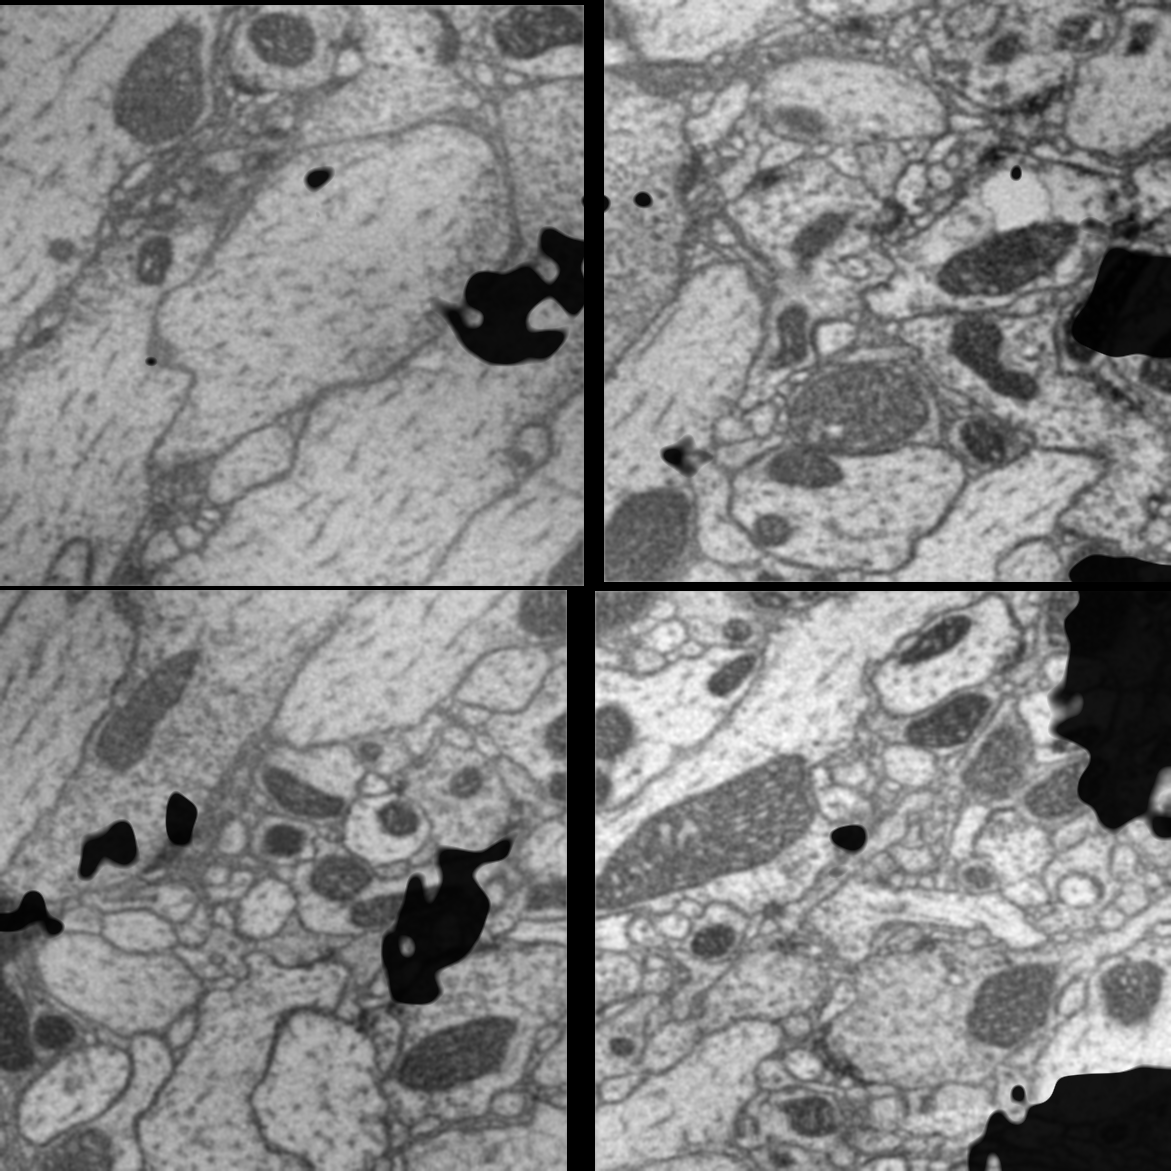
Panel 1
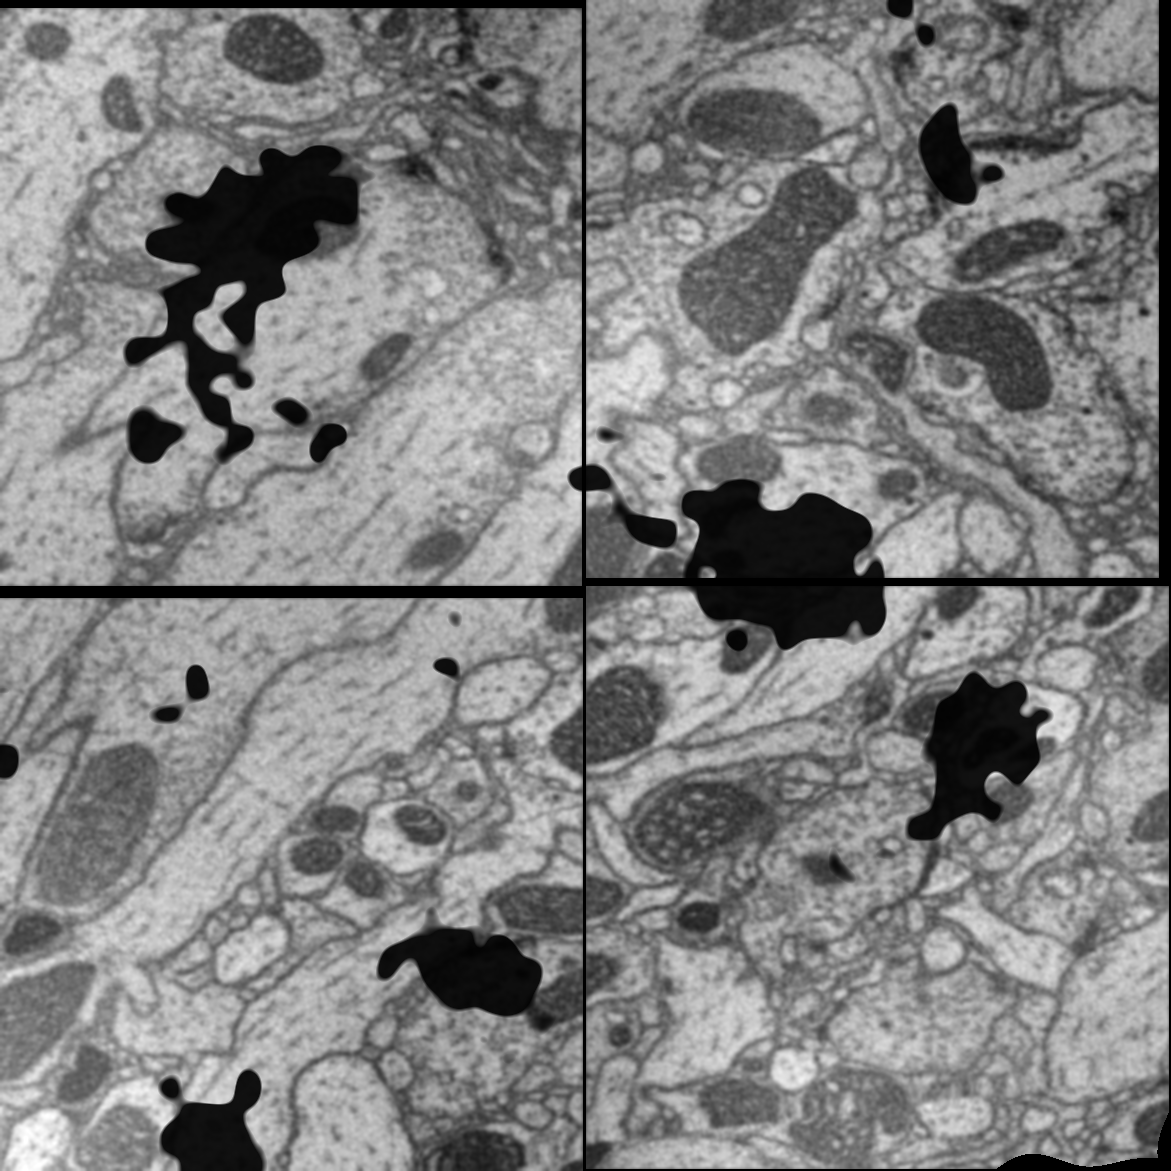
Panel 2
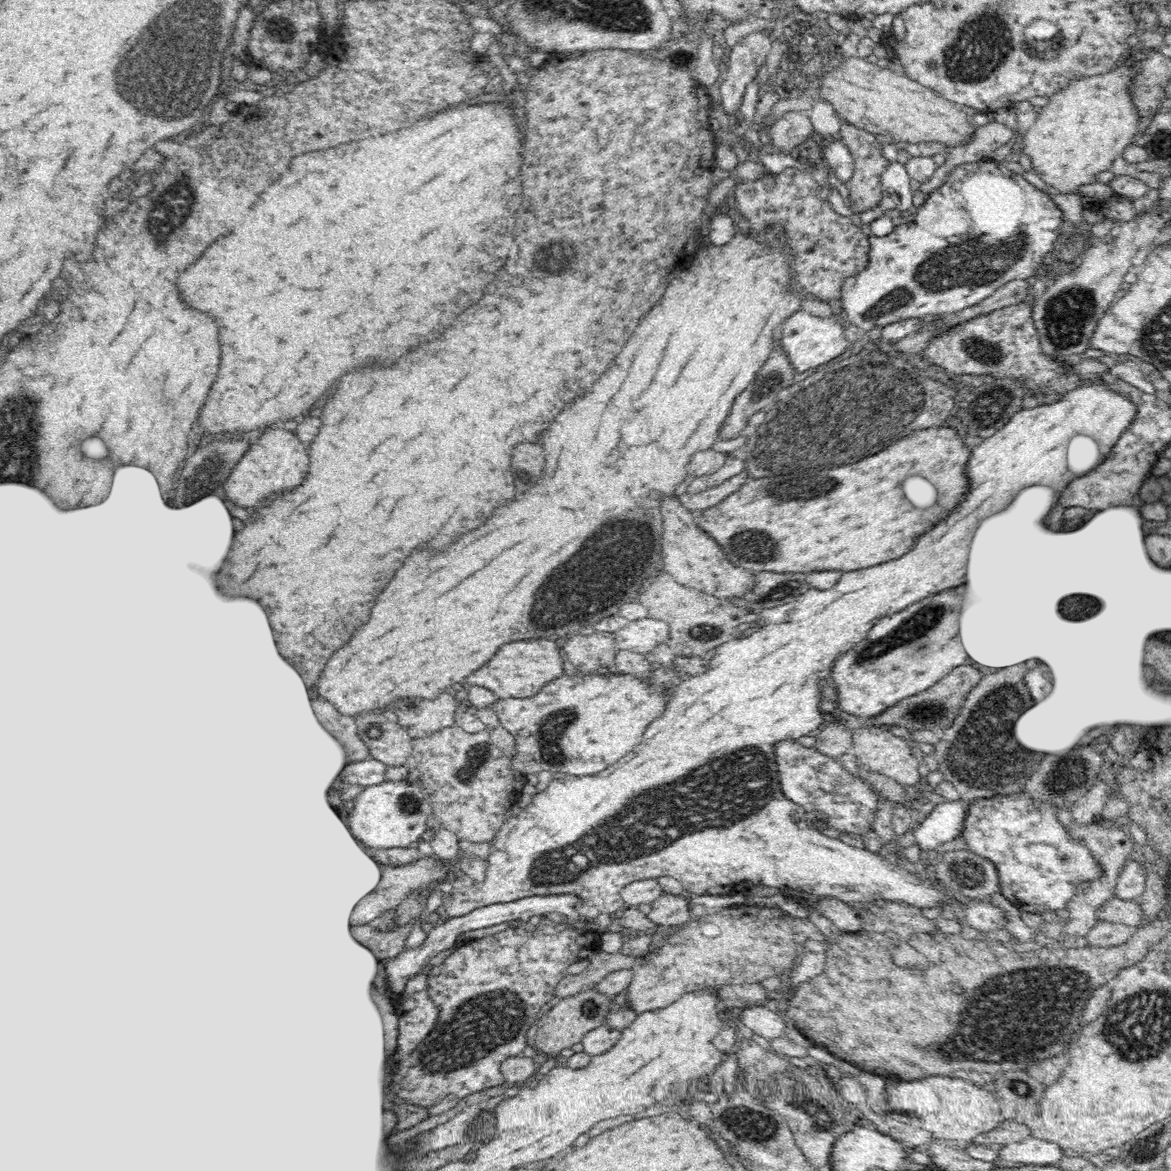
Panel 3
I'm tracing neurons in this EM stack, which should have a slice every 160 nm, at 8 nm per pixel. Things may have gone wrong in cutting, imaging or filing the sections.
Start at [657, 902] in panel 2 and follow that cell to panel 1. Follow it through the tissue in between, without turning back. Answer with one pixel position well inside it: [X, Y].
[608, 933]

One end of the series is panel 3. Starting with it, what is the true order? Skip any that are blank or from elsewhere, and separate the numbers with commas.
3, 1, 2

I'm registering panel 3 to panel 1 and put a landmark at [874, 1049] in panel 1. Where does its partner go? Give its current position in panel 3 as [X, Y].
[851, 1029]

